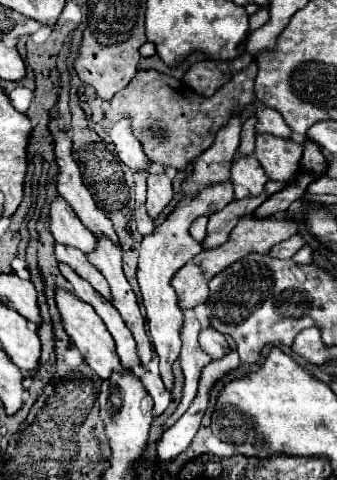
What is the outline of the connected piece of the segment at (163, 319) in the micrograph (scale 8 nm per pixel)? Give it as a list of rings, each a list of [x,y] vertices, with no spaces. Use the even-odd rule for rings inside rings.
[[[229,180],[223,184],[213,184],[205,190],[201,190],[201,194],[197,198],[193,198],[191,202],[187,202],[185,206],[175,208],[161,224],[155,226],[153,234],[147,234],[141,242],[137,282],[141,288],[141,300],[143,300],[145,312],[147,312],[147,332],[149,332],[151,344],[159,356],[161,378],[163,378],[167,390],[173,388],[171,364],[179,358],[179,350],[181,350],[181,334],[179,334],[181,332],[181,310],[177,306],[175,290],[171,288],[171,278],[187,260],[195,258],[203,250],[201,244],[189,236],[191,222],[199,216],[211,216],[217,210],[223,210],[231,200],[233,200],[233,186]],[[173,250],[179,250],[179,254],[173,254]]]

